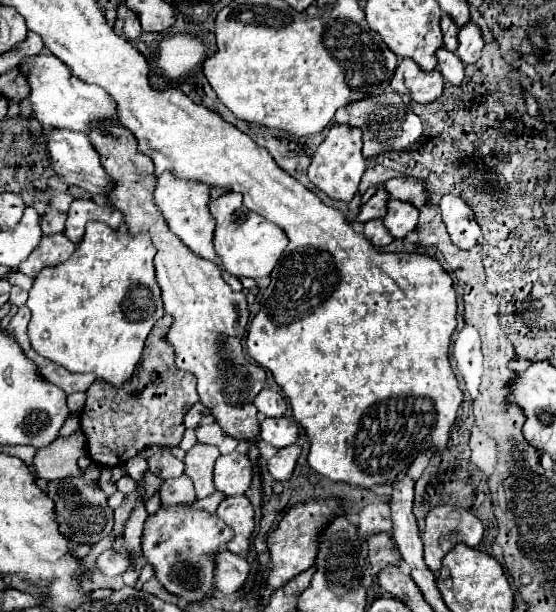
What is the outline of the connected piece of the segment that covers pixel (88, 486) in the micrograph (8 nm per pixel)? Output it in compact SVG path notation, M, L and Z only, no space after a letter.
M85 476L79 478L63 478L51 480L45 488L47 496L55 502L55 514L59 522L59 532L69 538L69 542L83 542L83 544L97 544L113 530L113 510L107 504L105 492Z

